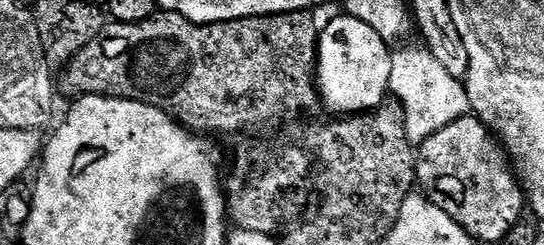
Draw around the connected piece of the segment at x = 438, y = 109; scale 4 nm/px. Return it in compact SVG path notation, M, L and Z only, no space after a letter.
M405 48L392 53L390 93L404 108L404 127L408 140L420 144L441 131L447 124L466 117L471 111L469 93L464 83L448 75L435 56L424 48Z

